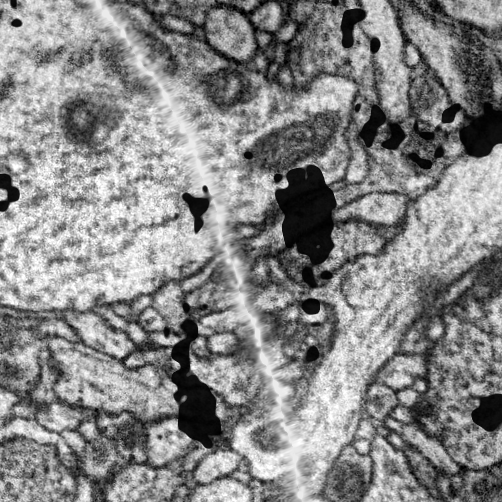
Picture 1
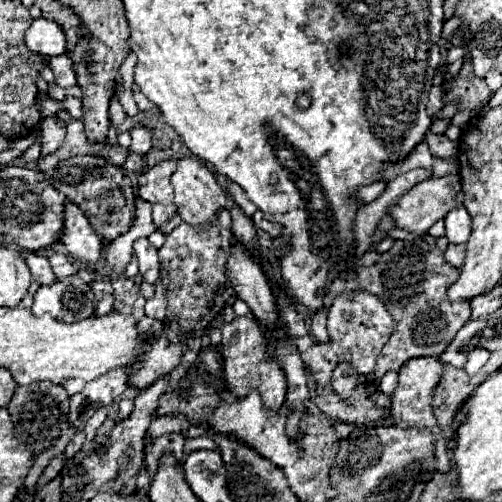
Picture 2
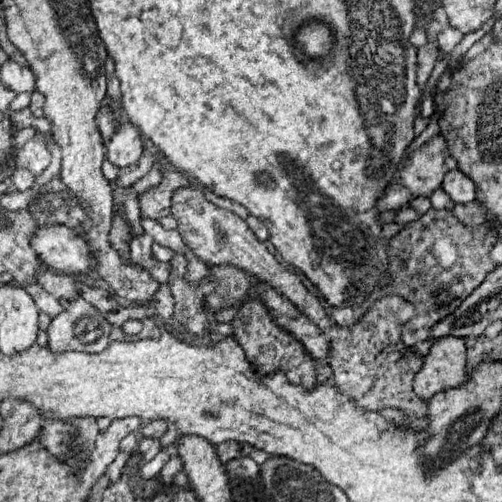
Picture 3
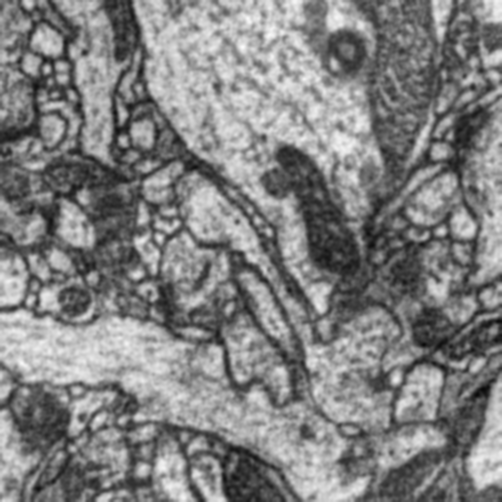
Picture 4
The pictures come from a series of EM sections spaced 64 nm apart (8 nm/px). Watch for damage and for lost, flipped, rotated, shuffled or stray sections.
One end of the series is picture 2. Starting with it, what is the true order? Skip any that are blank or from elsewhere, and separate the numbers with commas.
2, 4, 3, 1

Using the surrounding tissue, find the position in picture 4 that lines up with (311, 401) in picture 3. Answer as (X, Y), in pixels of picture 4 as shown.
(286, 409)

